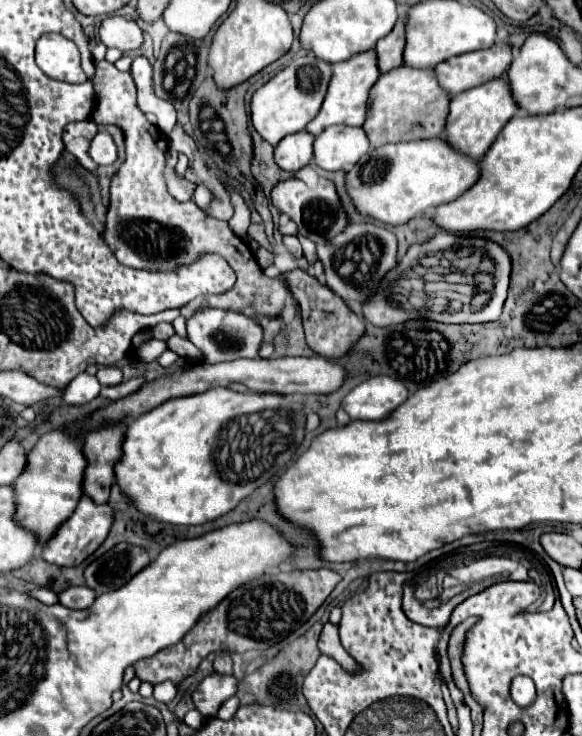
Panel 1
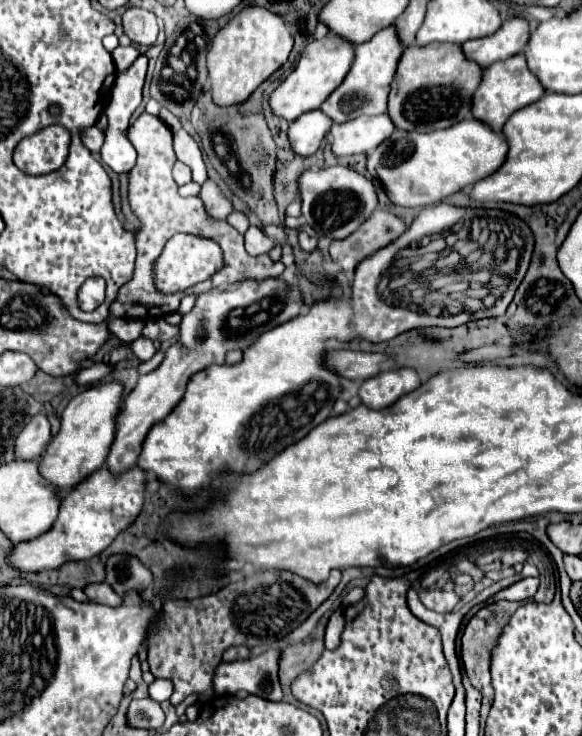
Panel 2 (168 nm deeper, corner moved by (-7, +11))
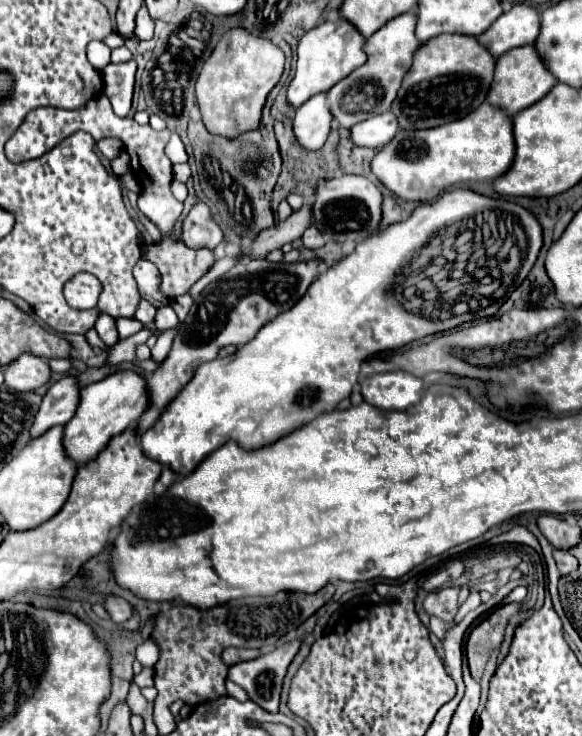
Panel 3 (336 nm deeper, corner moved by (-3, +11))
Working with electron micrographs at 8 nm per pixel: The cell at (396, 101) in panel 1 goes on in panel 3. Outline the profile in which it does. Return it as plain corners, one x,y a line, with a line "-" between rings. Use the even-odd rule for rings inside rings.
435,36
417,50
413,66
403,78
401,90
391,104
391,112
405,130
435,128
459,120
485,102
493,72
495,58
487,48
481,48
475,36
-
437,80
441,80
441,84

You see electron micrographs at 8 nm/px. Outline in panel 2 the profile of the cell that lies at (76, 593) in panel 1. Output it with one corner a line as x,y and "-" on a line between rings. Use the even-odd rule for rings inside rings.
97,582
97,584
87,584
85,594
91,602
97,604
107,604
107,606
117,606
121,604
121,596
113,592
113,588
107,582

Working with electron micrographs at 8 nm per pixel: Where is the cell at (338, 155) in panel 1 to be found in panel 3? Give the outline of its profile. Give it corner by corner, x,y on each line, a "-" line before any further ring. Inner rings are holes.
391,112
373,116
365,122
359,122
357,126
351,128
351,140
357,146
365,148
383,148
383,144
389,144
399,130
399,124

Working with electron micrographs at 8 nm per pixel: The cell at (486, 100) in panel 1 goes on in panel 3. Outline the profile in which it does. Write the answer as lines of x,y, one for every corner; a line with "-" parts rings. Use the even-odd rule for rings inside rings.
529,44
529,46
513,48
511,52
505,52
503,56
497,58
495,80
489,88
487,102
505,110
509,116
515,116
517,112
529,108
537,100
541,100
553,86
555,86
555,76
551,76
549,68
543,64
543,58
539,56
537,48
533,44

